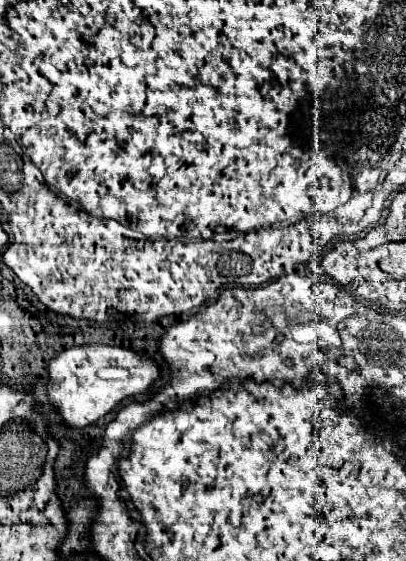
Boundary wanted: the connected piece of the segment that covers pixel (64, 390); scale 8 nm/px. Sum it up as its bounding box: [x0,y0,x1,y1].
[46,345,160,429]

